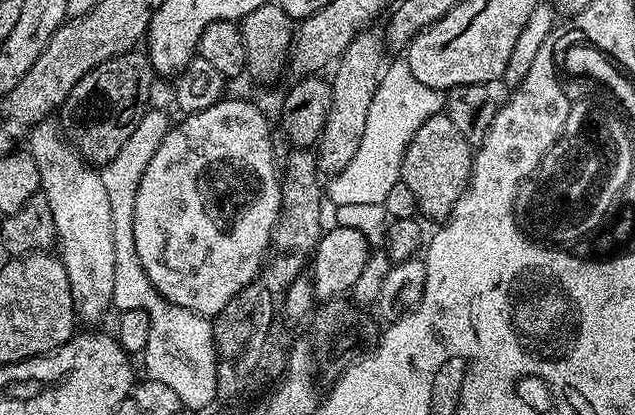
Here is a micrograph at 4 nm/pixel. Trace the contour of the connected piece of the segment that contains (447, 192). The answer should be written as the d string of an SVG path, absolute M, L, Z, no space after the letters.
M446 112L425 119L425 123L417 127L417 135L413 135L401 163L401 180L413 191L422 216L427 216L434 223L443 223L450 218L455 204L462 199L471 181L472 160L472 142L457 131L453 119L449 119Z

